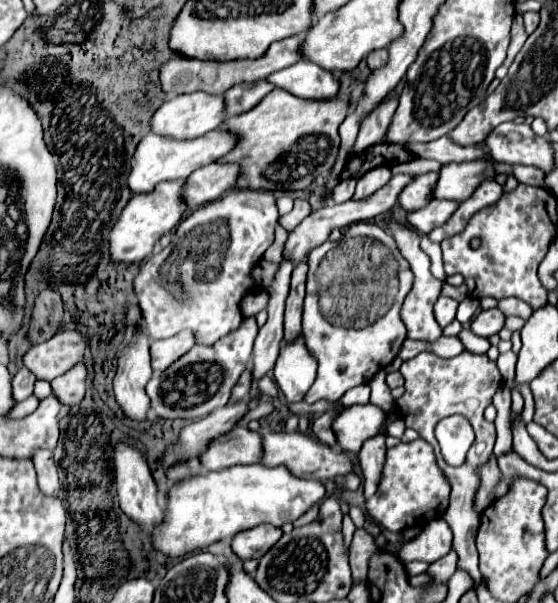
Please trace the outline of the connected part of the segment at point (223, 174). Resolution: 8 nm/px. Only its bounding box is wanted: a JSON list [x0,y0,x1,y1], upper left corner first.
[185,163,241,209]

